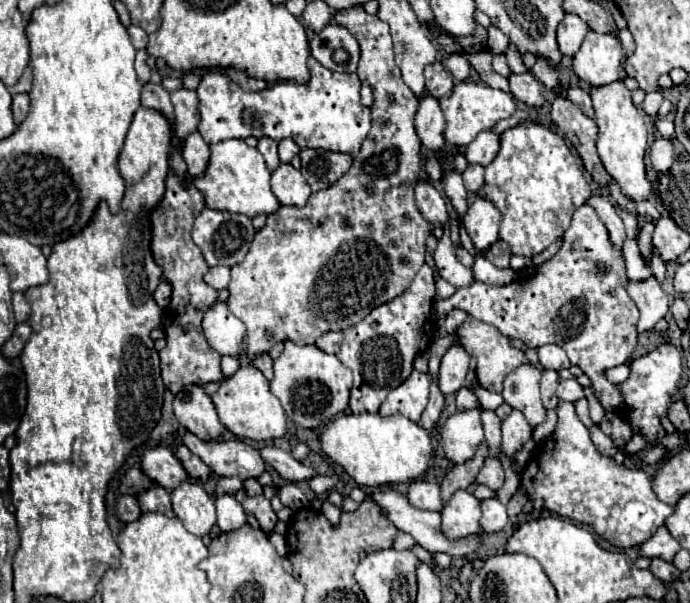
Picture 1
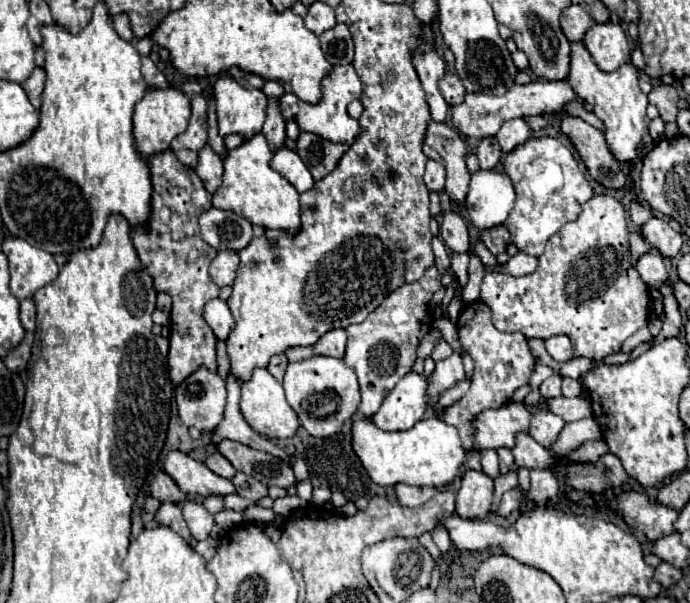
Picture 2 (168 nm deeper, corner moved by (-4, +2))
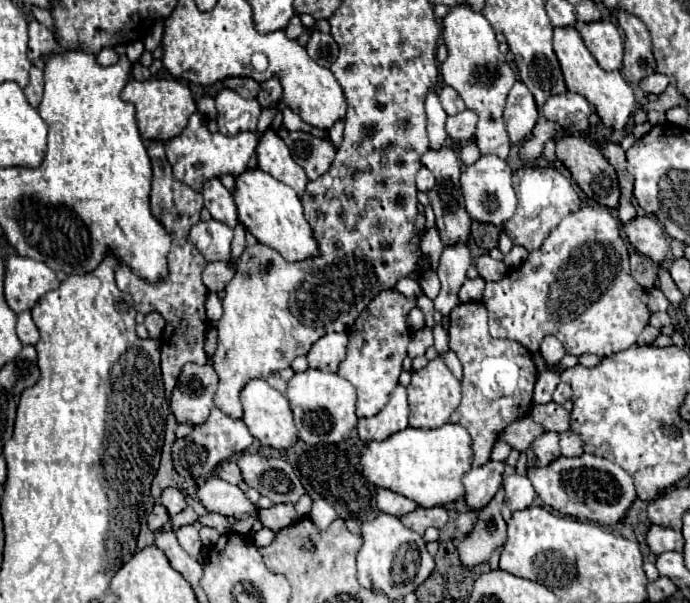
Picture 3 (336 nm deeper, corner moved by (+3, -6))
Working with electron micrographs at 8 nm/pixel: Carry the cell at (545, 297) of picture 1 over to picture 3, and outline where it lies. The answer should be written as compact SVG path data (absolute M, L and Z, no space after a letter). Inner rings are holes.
M583 206L579 212L563 218L543 246L533 250L519 268L507 272L507 276L497 282L485 284L481 302L489 310L491 336L515 340L531 352L537 352L541 340L553 334L561 340L567 354L597 354L599 358L605 358L631 348L649 324L647 292L629 272L629 254L619 232L619 222L605 206Z

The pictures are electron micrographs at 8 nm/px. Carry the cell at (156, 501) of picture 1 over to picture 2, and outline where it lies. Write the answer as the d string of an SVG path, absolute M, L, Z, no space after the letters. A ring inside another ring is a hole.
M164 502L164 504L160 506L160 510L156 512L156 522L158 522L160 526L172 528L172 530L174 530L176 534L180 534L190 546L194 546L194 538L192 538L186 522L184 522L184 518L182 518L182 512L180 512L180 508L178 508L176 504L166 504L166 502Z

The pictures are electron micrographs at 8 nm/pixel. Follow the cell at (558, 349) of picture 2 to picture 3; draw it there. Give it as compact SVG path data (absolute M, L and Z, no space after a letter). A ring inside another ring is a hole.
M547 336L547 338L543 340L543 344L541 344L539 354L545 358L547 364L557 364L557 362L561 362L561 358L563 358L567 352L565 352L563 344L561 344L555 336Z

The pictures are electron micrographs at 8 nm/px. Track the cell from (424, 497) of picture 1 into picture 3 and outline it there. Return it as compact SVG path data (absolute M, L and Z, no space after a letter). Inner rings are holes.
M379 488L377 490L377 506L381 512L385 514L391 514L391 516L405 516L407 512L413 512L417 508L417 504L397 492L391 492L391 490L385 490L385 488Z

